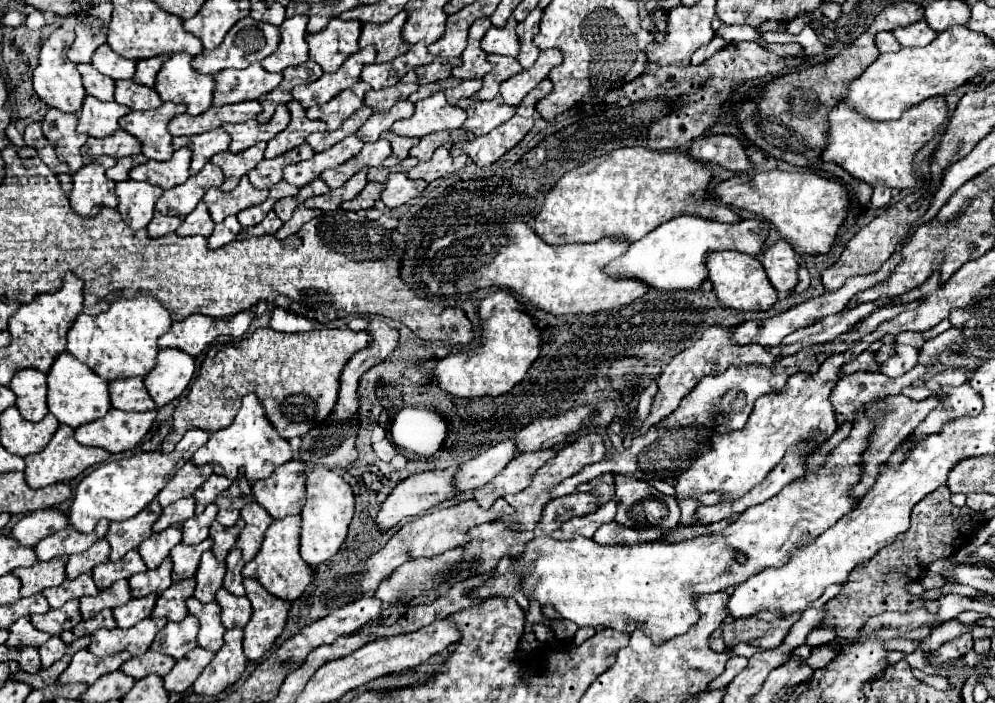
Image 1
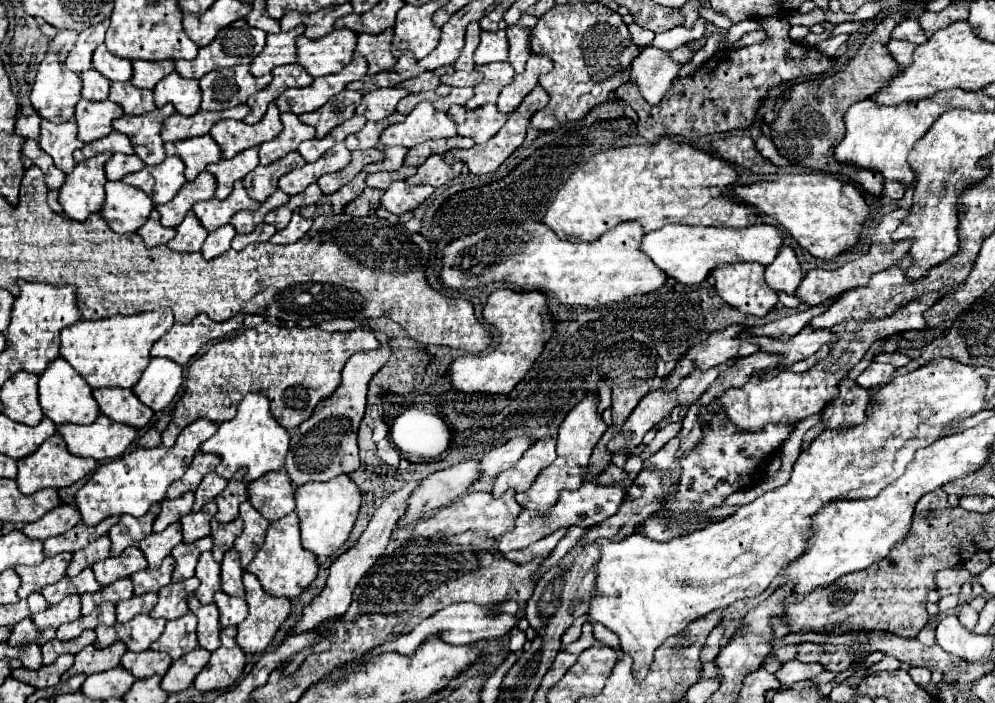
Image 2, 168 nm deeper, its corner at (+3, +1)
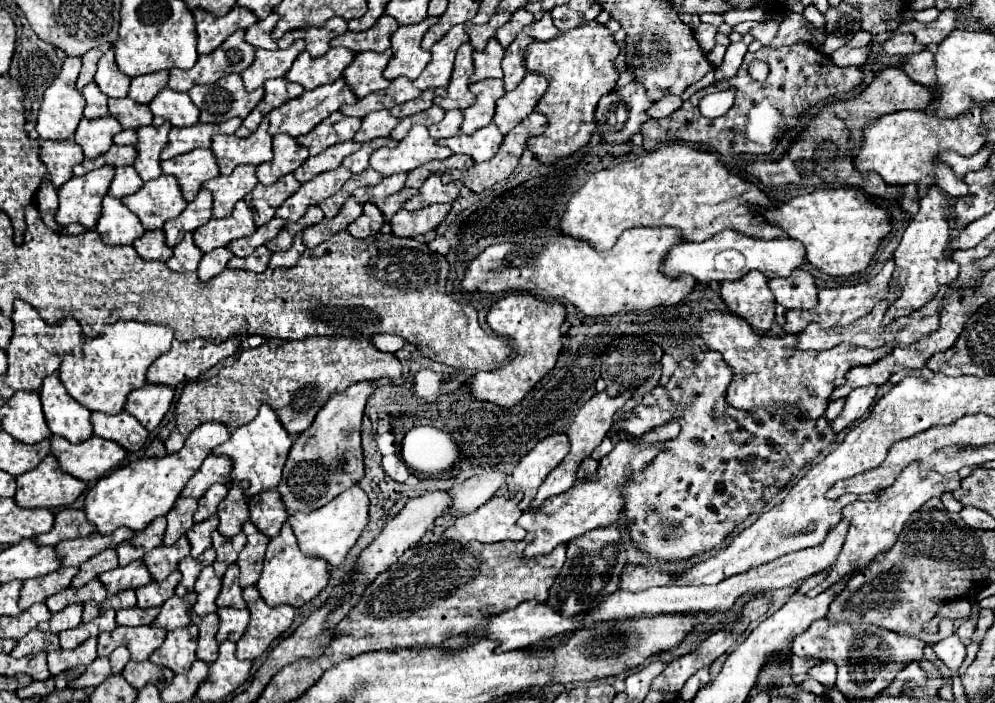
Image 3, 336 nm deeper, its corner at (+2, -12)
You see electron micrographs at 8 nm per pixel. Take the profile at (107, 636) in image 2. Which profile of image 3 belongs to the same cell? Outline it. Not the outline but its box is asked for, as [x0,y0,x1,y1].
[97,625,166,661]

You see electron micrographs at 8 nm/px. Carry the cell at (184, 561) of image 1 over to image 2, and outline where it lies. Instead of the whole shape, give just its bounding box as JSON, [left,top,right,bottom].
[171,536,213,582]

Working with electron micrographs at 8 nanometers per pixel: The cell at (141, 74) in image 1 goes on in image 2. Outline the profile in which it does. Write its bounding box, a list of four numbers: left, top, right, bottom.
[131,60,173,88]

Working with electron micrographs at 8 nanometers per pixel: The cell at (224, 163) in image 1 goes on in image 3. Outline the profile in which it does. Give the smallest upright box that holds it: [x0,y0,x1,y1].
[202,165,258,217]

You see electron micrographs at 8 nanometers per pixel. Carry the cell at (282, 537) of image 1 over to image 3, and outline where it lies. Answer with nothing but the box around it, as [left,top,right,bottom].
[256,521,330,607]

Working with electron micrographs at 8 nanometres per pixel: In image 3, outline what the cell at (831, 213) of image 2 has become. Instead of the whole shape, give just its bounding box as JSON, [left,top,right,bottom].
[762,189,892,277]

